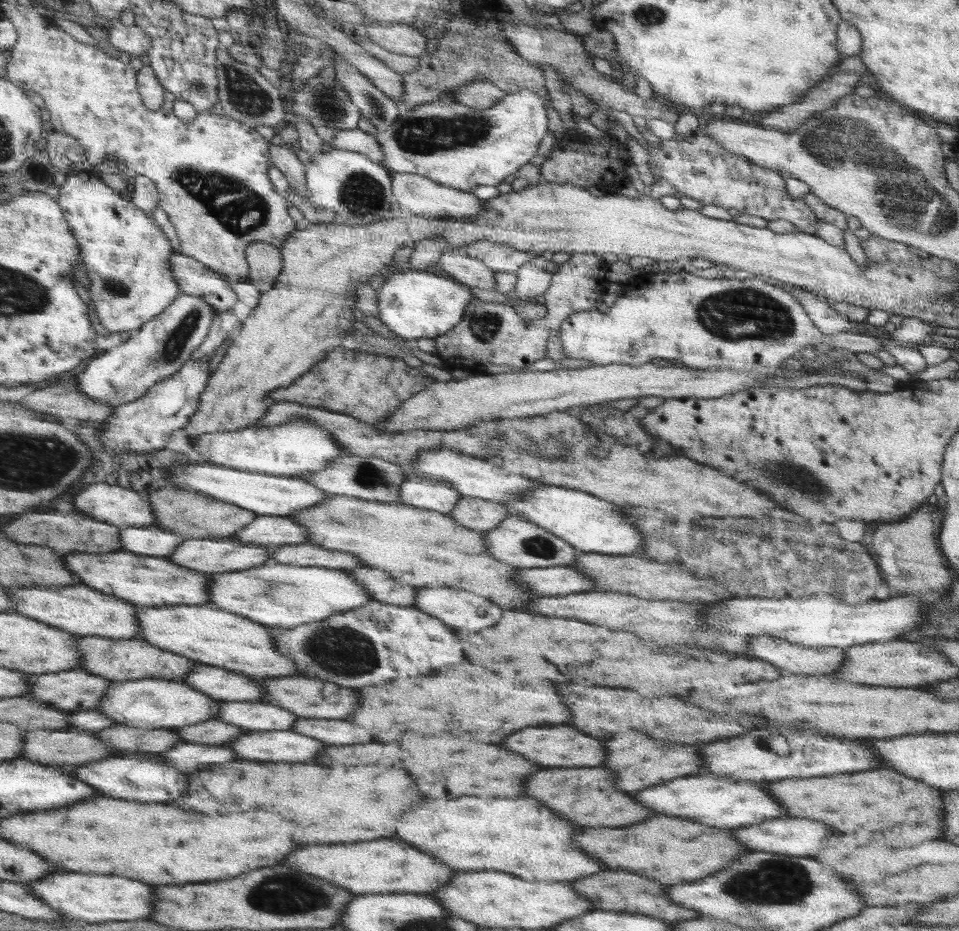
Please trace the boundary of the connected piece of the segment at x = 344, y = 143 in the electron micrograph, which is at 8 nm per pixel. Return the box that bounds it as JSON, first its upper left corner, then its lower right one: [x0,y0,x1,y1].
[326,128,384,163]

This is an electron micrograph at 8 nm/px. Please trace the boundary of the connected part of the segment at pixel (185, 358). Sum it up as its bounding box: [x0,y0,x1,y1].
[80,292,216,407]

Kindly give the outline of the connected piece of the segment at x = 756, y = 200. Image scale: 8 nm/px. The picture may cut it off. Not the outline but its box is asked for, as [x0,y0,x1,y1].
[648,133,817,235]

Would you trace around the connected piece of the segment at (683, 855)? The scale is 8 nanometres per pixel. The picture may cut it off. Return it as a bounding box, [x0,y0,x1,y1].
[578,816,750,885]

